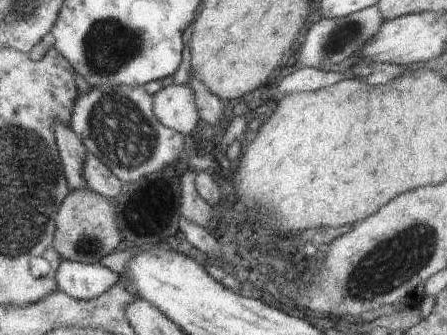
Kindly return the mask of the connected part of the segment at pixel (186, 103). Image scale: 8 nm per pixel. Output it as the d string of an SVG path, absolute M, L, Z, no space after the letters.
M172 83L153 95L155 118L166 128L189 135L197 128L199 108L188 84Z

